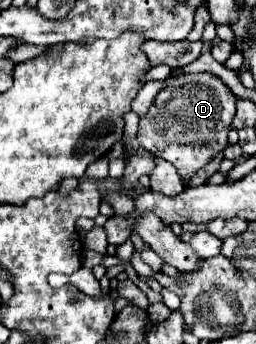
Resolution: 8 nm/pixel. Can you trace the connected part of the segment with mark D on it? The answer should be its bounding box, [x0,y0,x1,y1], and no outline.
[138,72,238,182]

